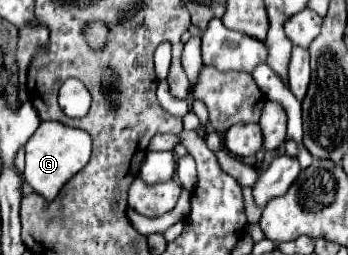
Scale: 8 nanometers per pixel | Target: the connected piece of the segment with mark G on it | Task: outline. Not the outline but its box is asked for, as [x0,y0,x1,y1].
[23,121,91,201]

